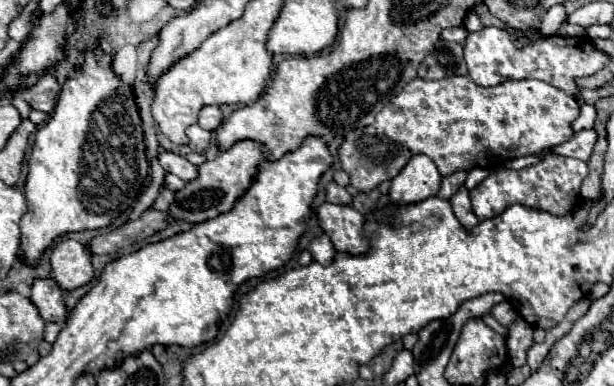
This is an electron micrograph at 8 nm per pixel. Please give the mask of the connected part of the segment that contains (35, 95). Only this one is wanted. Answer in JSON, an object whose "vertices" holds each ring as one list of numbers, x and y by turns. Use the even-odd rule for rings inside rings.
{"vertices":[[45,76,37,84,33,84,31,88,21,90,21,98,33,110,49,114,53,110,53,106,55,106,55,100,57,100,57,82,55,82,55,76]]}

